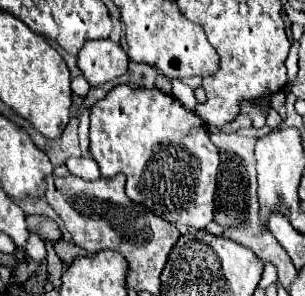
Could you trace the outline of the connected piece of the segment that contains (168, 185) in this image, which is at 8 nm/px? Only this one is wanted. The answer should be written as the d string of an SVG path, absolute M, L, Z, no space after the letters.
M120 84L116 88L112 88L102 100L98 100L92 106L92 114L90 114L90 154L98 162L100 172L102 172L104 178L112 178L116 174L124 174L126 176L126 194L128 194L128 198L132 202L150 206L150 212L154 212L162 220L170 220L170 224L182 224L182 226L188 226L188 228L194 228L194 230L204 230L214 220L214 192L216 192L216 174L218 174L218 164L220 164L218 148L210 140L206 124L194 112L186 110L176 98L172 98L172 96L168 96L168 94L164 94L164 92L156 90L156 88L132 90L126 84Z

